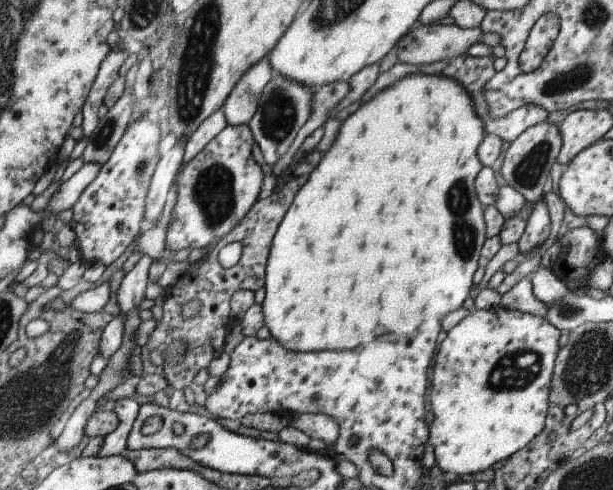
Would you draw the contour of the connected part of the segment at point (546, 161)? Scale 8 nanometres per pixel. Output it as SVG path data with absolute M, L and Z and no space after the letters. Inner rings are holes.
M546 120L535 124L509 144L503 156L501 176L505 178L509 186L524 196L525 201L539 202L544 198L543 188L554 164L557 163L561 146L563 146L563 140L561 140L561 132L557 125Z

